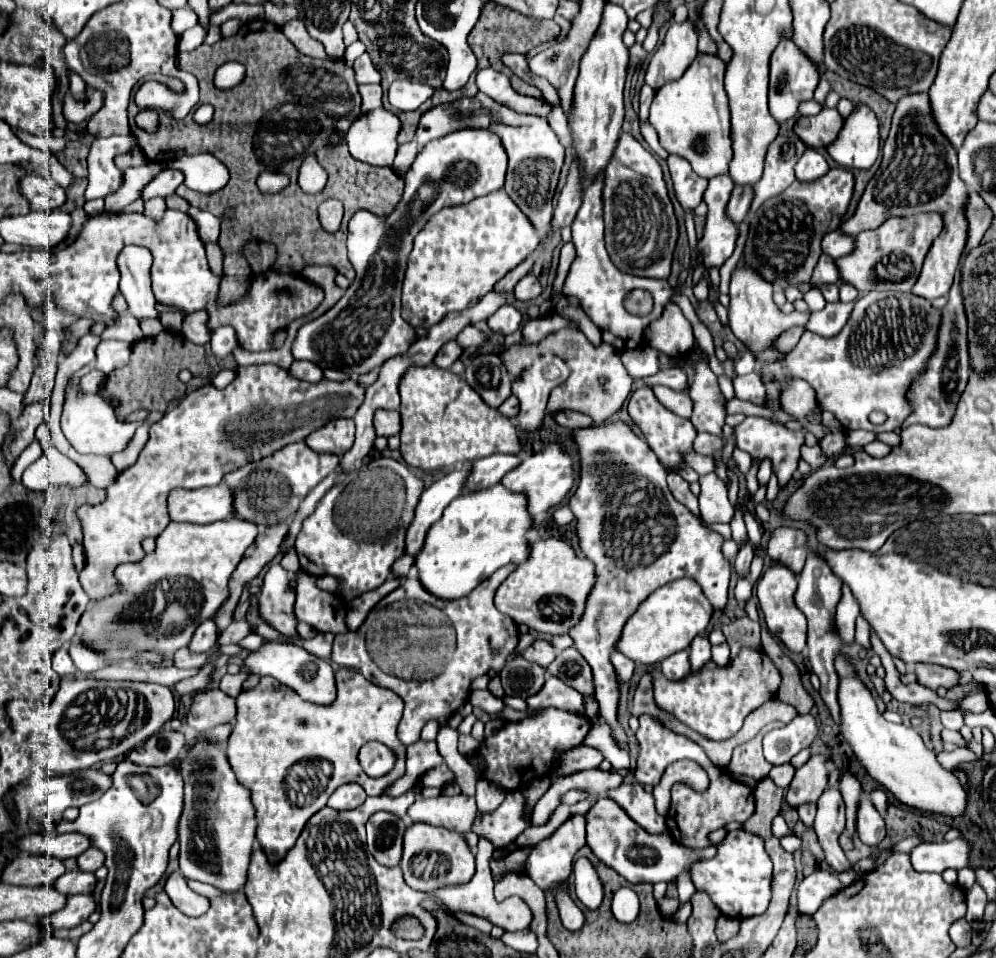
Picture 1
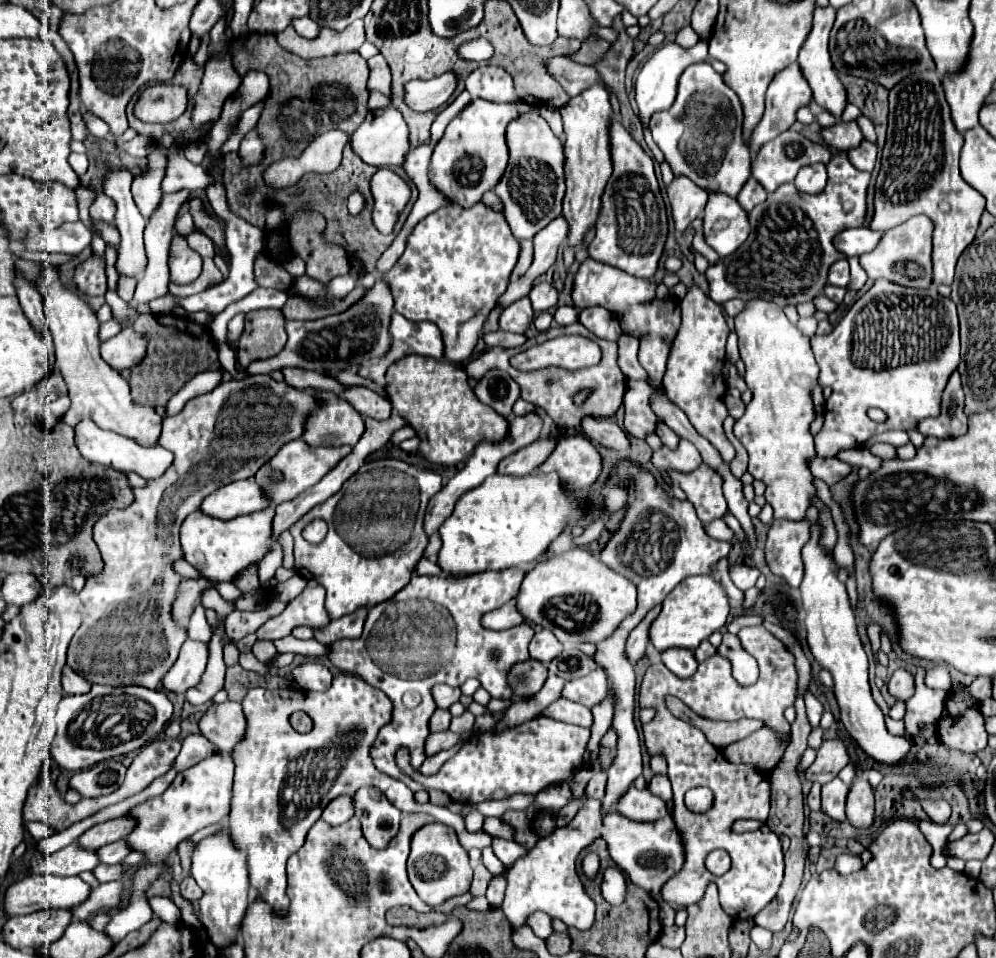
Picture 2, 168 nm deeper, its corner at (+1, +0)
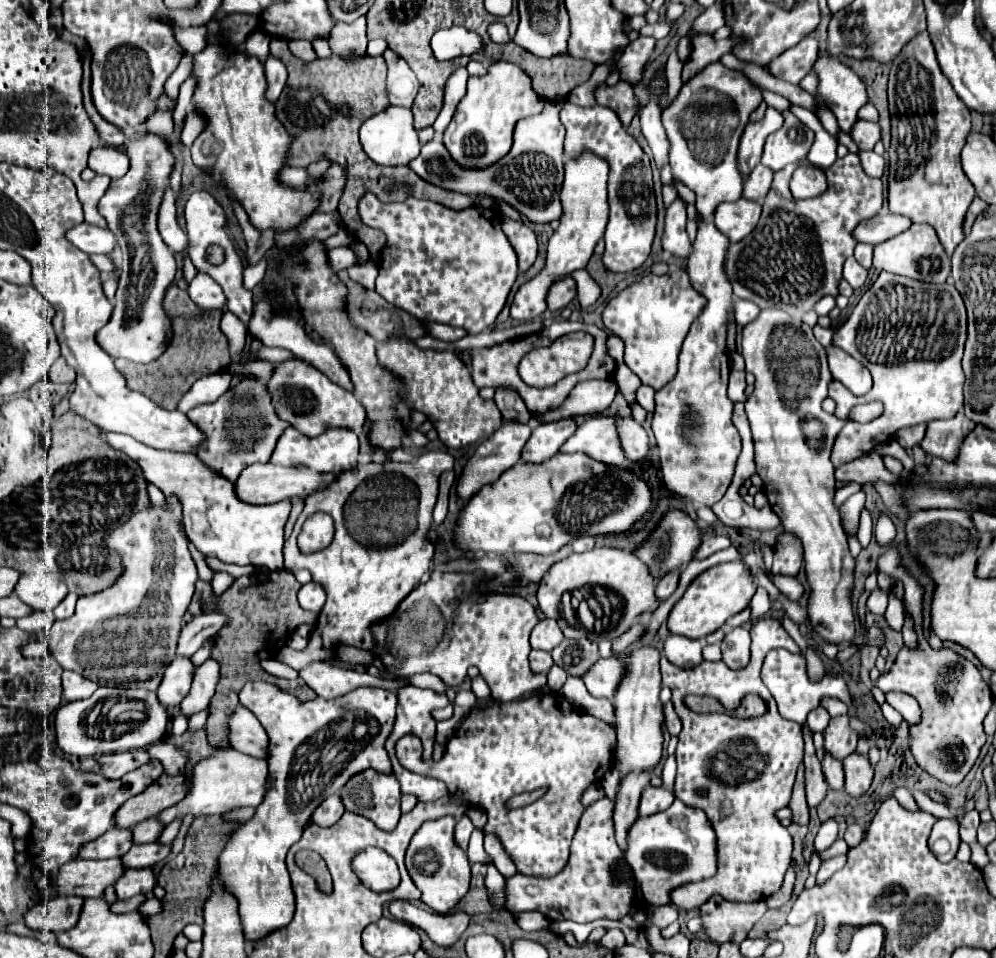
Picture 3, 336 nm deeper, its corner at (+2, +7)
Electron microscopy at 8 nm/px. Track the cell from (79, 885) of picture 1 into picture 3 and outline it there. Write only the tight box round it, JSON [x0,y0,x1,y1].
[122,842,172,868]

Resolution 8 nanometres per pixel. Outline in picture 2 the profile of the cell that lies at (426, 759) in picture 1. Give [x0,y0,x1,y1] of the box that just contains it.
[425,730,460,757]

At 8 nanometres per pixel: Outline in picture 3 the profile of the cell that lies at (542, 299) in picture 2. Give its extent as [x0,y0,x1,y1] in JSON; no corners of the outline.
[548,278,576,312]

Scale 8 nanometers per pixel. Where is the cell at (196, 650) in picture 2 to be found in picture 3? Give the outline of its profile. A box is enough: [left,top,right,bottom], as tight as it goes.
[156,658,192,708]

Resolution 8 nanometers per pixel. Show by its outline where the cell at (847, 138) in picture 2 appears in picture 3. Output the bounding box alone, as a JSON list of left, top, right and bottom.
[852,120,882,150]

